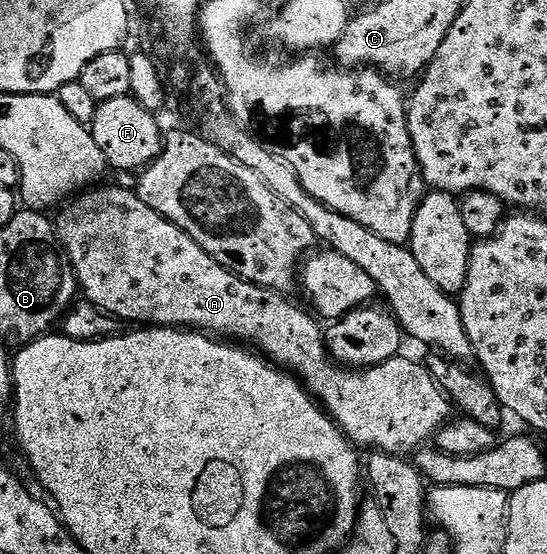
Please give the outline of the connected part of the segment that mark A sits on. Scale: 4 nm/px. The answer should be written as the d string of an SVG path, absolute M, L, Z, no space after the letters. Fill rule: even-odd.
M122 186L94 189L98 188L87 189L67 201L57 211L59 214L56 217L59 243L70 260L85 301L96 304L123 323L134 322L130 324L141 324L146 328L189 328L234 344L259 346L254 348L261 351L275 367L294 375L306 393L330 415L348 441L363 451L366 449L366 452L413 455L433 439L441 426L451 421L451 400L434 382L421 361L413 362L410 358L399 356L384 364L365 368L339 366L326 351L326 336L323 327L318 327L319 319L305 305L297 306L286 299L289 297L285 293L266 290L216 264L216 260L212 260L212 256L208 256L208 252L204 252L204 248L200 248L188 232L176 228L176 224L160 216L160 212L148 208L148 204L144 204L133 189L125 190Z

